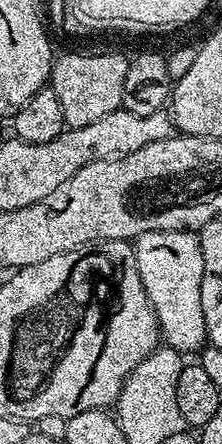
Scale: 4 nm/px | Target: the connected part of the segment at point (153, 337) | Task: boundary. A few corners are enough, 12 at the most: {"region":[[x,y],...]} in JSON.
{"region":[[137,266],[120,306],[82,412],[117,401],[135,365],[160,344]]}

